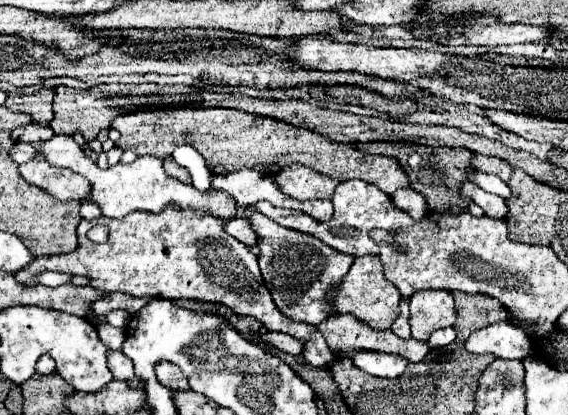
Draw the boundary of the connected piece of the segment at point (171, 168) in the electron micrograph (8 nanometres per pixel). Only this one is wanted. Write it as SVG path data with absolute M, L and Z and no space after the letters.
M168 156L168 158L164 160L164 170L166 170L166 174L170 174L170 176L178 178L180 182L184 182L184 184L190 184L190 174L186 172L186 168L182 168L180 164L176 164L172 156Z

